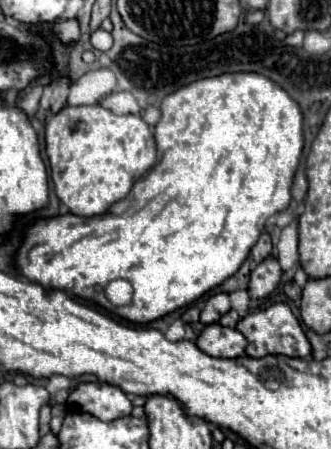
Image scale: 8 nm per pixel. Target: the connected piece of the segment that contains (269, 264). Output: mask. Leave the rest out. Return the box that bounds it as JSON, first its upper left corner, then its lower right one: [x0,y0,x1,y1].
[249,255,283,299]

